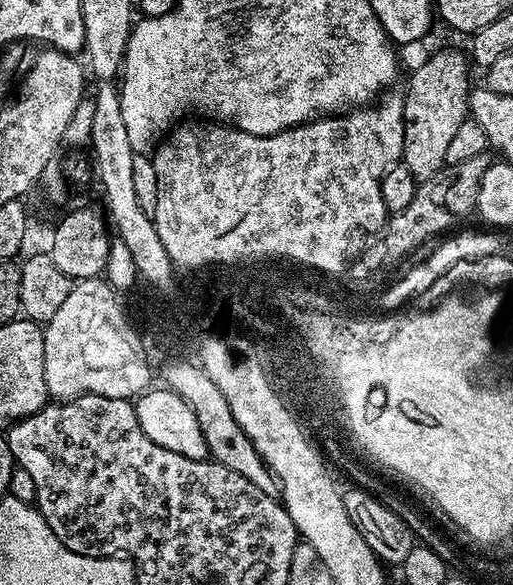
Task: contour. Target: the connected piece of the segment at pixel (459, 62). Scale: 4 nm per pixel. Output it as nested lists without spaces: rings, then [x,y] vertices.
[[[437,51],[426,63],[417,67],[417,72],[409,79],[409,88],[404,88],[405,104],[403,105],[403,117],[405,118],[405,140],[403,141],[403,164],[417,181],[431,177],[439,173],[439,169],[445,166],[447,148],[451,137],[463,125],[463,121],[469,115],[469,83],[470,60],[461,51]]]

